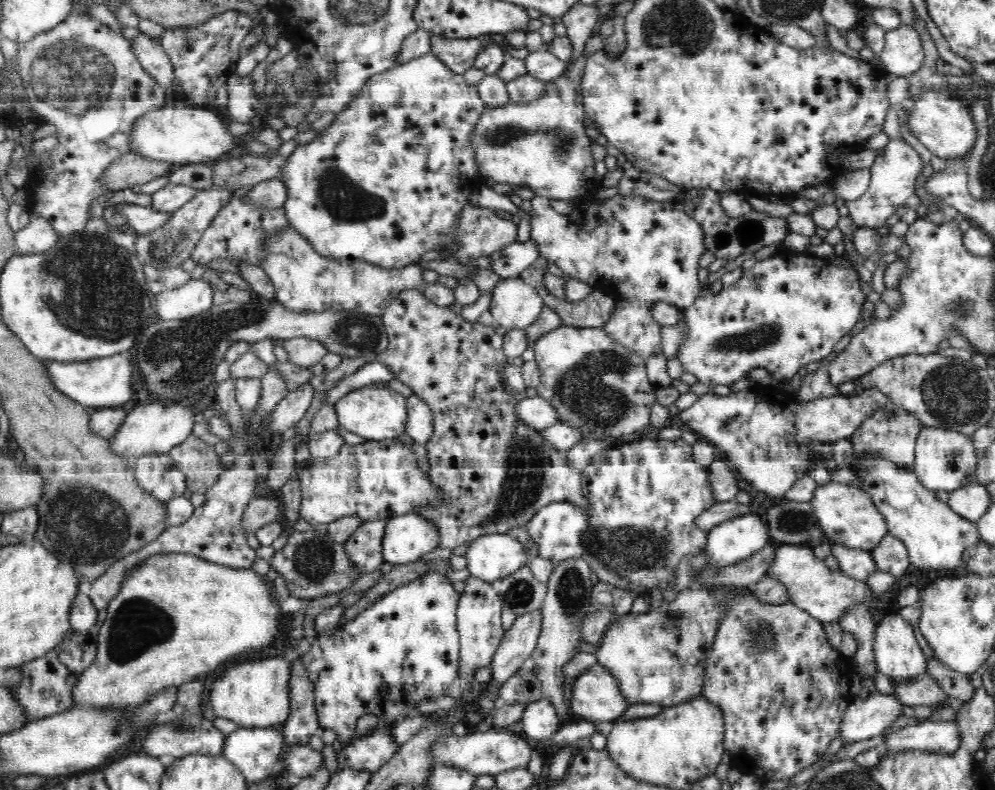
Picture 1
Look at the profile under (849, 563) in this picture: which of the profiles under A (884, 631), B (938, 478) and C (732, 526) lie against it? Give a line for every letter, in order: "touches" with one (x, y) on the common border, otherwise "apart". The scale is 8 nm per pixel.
A: apart
B: apart
C: apart

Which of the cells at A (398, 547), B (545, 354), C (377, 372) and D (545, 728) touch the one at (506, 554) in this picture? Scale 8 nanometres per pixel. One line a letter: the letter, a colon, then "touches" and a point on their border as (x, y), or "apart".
A: apart
B: apart
C: apart
D: apart

